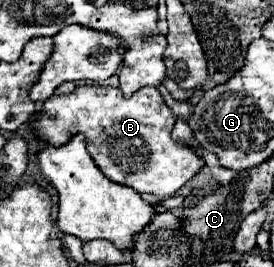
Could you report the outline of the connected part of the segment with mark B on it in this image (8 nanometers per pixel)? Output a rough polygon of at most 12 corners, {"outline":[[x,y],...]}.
{"outline":[[78,86],[34,130],[82,132],[112,182],[168,198],[206,164],[158,88]]}

